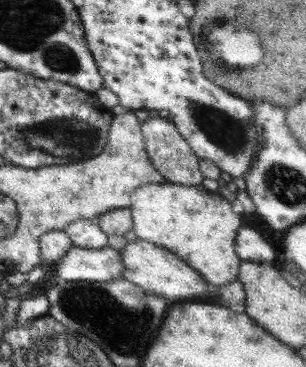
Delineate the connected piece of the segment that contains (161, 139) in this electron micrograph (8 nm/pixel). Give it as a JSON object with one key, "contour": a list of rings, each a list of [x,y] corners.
{"contour":[[[162,117],[147,118],[141,124],[142,141],[144,150],[154,170],[168,183],[181,184],[184,186],[200,185],[203,179],[197,163],[197,156],[187,146],[182,136],[172,122]]]}

